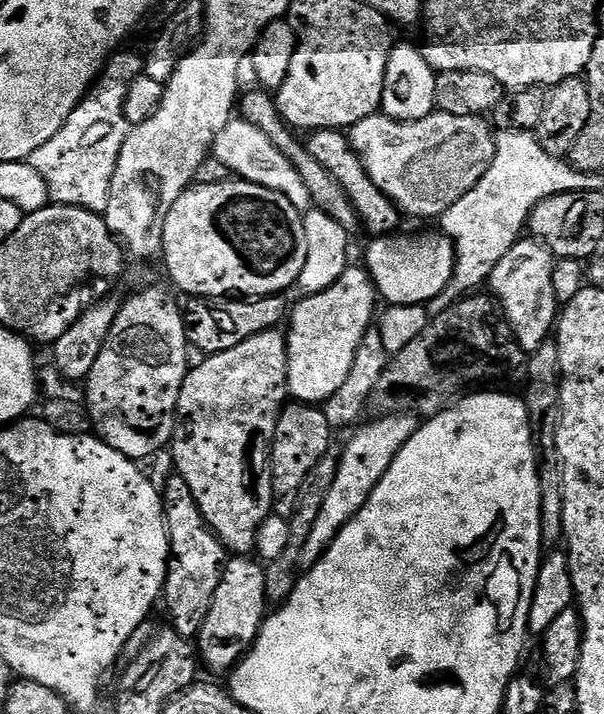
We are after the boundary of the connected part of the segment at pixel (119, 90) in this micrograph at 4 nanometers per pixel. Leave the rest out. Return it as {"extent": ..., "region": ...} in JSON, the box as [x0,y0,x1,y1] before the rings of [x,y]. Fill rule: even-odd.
{"extent":[28,51,145,214],"region":[[[124,51],[113,53],[101,76],[71,112],[62,130],[28,159],[42,174],[48,186],[49,197],[55,203],[78,205],[101,214],[108,209],[110,186],[130,131],[125,116],[126,98],[130,86],[145,73],[145,57],[141,53],[138,55]]]}

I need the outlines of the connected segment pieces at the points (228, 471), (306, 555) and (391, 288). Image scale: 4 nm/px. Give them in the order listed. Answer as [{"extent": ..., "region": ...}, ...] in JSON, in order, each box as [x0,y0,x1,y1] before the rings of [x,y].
[{"extent":[170,330,290,554],"region":[[[280,330],[259,332],[254,334],[254,338],[246,338],[246,342],[234,346],[234,350],[213,352],[207,358],[201,360],[204,361],[197,368],[195,365],[189,371],[180,391],[180,401],[176,407],[178,423],[176,432],[172,435],[170,453],[172,452],[172,460],[176,463],[175,471],[186,480],[186,485],[190,486],[190,490],[193,491],[193,496],[197,500],[206,522],[216,535],[220,537],[220,541],[227,548],[227,551],[232,554],[248,554],[256,547],[257,540],[260,537],[261,526],[269,520],[274,512],[274,497],[272,494],[272,439],[276,436],[276,416],[274,414],[279,413],[290,396],[287,378],[288,341],[285,333],[283,331],[280,332]]]},{"extent":[301,414,418,566],"region":[[[384,414],[373,424],[365,428],[357,427],[352,436],[352,441],[345,448],[344,453],[339,453],[338,474],[334,478],[334,486],[330,486],[330,495],[322,505],[322,514],[318,514],[318,522],[314,522],[314,530],[310,530],[310,538],[306,538],[306,546],[302,550],[301,562],[304,566],[311,566],[319,562],[320,557],[334,542],[337,534],[352,521],[362,510],[362,506],[370,498],[370,494],[378,486],[378,482],[390,470],[390,462],[410,442],[416,432],[418,420],[412,414]]]},{"extent":[366,231,456,305],"region":[[[443,231],[416,232],[413,236],[400,236],[401,234],[380,234],[368,248],[368,262],[366,269],[372,277],[377,293],[388,299],[389,305],[395,304],[419,304],[427,305],[438,296],[443,296],[452,280],[456,270],[456,246],[449,236]]]}]

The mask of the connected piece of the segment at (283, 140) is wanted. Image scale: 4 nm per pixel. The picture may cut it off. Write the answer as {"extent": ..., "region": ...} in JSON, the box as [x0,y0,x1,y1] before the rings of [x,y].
{"extent":[238,90,360,234],"region":[[[255,90],[243,93],[238,100],[238,112],[243,119],[250,121],[254,126],[258,126],[258,130],[262,130],[275,148],[287,158],[294,166],[302,182],[306,185],[306,190],[310,191],[313,205],[330,215],[336,220],[342,228],[349,234],[355,233],[355,229],[360,226],[359,216],[356,207],[349,200],[349,196],[345,192],[345,188],[341,185],[334,174],[326,170],[324,166],[312,154],[310,154],[307,145],[298,140],[294,135],[293,129],[282,119],[280,111],[277,110],[276,101],[267,91]]]}

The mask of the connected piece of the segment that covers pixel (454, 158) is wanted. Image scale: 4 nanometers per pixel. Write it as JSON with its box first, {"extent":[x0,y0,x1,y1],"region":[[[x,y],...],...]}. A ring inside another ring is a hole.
{"extent":[350,110,497,218],"region":[[[439,110],[421,120],[391,120],[388,116],[377,114],[354,125],[350,129],[350,139],[378,190],[389,196],[401,213],[433,218],[443,216],[445,210],[454,206],[454,202],[458,202],[458,198],[462,198],[462,194],[469,192],[480,181],[482,174],[486,174],[494,162],[497,142],[493,125],[487,119],[446,114]]]}

